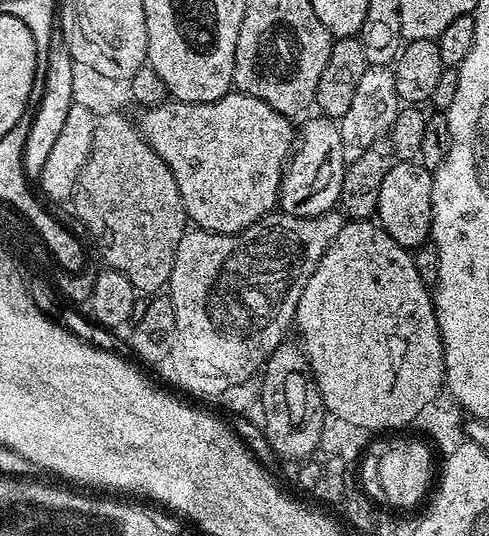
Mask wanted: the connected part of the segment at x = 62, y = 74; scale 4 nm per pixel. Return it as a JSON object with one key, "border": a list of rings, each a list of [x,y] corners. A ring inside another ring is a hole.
{"border":[[[55,28],[50,33],[50,43],[44,51],[44,73],[41,75],[42,95],[40,104],[33,114],[32,128],[28,128],[28,140],[24,140],[24,172],[27,179],[41,179],[44,172],[44,164],[54,145],[54,141],[60,136],[64,123],[68,117],[68,108],[76,101],[74,94],[74,70],[76,63],[74,57],[68,52],[68,44],[64,44],[64,36],[61,29]]]}

